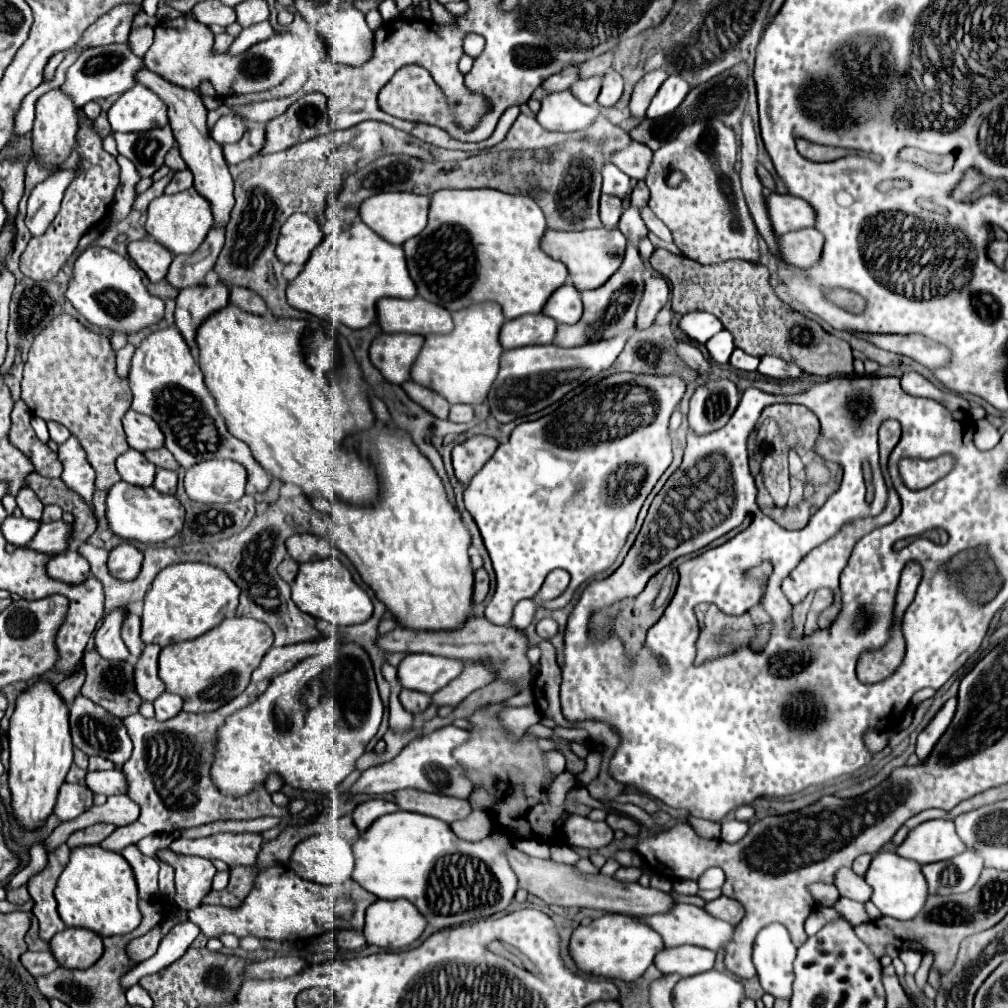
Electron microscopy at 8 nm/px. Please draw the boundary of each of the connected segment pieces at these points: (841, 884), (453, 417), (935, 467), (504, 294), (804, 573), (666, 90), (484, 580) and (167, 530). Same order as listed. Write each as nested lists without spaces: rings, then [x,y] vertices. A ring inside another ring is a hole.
[[[840,868],[834,876],[834,886],[842,896],[852,898],[856,902],[866,902],[870,900],[870,894],[872,894],[872,888],[866,884],[866,880],[854,874],[852,868]]]
[[[466,404],[452,406],[450,414],[448,414],[450,422],[470,422],[472,418],[474,418],[474,410],[472,410],[472,406],[466,406]]]
[[[942,454],[934,460],[926,460],[926,462],[916,460],[916,458],[904,458],[900,462],[900,476],[908,488],[920,490],[920,488],[928,488],[930,484],[944,478],[952,466],[954,466],[954,456],[950,456],[950,454]]]
[[[438,190],[430,198],[430,214],[426,228],[402,244],[410,276],[418,288],[418,296],[434,302],[450,312],[476,304],[480,300],[494,300],[502,306],[506,320],[522,314],[542,312],[550,294],[560,288],[568,270],[540,250],[540,238],[546,232],[546,220],[540,206],[528,196],[512,196],[500,190]]]
[[[860,518],[860,520],[852,520],[848,524],[844,524],[838,534],[834,534],[832,538],[828,538],[824,544],[820,544],[818,548],[814,548],[810,554],[806,554],[800,564],[784,578],[784,594],[786,598],[790,600],[790,604],[794,602],[800,602],[806,598],[808,592],[814,592],[818,588],[832,588],[834,592],[834,604],[830,608],[826,608],[820,618],[818,618],[818,624],[820,628],[830,628],[830,624],[836,620],[836,616],[840,614],[842,610],[842,600],[840,600],[840,590],[838,590],[838,578],[840,578],[840,572],[844,570],[846,562],[848,562],[848,556],[854,548],[854,544],[868,532],[872,532],[872,524],[874,524],[874,518]]]
[[[680,76],[666,78],[660,90],[656,92],[656,96],[652,98],[646,118],[656,120],[656,118],[662,118],[674,112],[680,106],[680,102],[684,100],[684,96],[688,94],[688,90],[690,90],[690,84],[686,84],[686,80],[680,80]]]
[[[484,568],[476,570],[476,584],[474,584],[474,604],[480,604],[480,602],[484,602],[484,598],[488,596],[488,586],[490,586],[488,572],[486,572]]]
[[[116,482],[106,496],[106,518],[114,534],[124,540],[138,542],[164,542],[180,532],[184,526],[184,508],[176,496],[164,496],[156,488],[140,488],[128,482]]]

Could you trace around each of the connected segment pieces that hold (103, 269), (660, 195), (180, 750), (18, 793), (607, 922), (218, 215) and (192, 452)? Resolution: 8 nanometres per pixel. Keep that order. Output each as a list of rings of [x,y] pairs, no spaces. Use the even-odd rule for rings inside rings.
[[[88,248],[76,258],[66,298],[88,322],[122,334],[138,332],[140,328],[160,322],[164,316],[164,302],[148,294],[138,268],[110,248]]]
[[[720,120],[694,122],[684,126],[676,138],[654,152],[646,176],[650,188],[648,206],[668,226],[674,244],[690,260],[700,264],[720,264],[726,260],[758,262],[760,258],[758,232],[744,202],[740,176],[734,170],[736,154],[738,144],[732,128],[726,128]],[[674,170],[686,176],[678,188],[666,184],[668,174]]]
[[[300,642],[288,648],[270,648],[270,654],[266,654],[262,664],[254,670],[252,676],[254,680],[250,680],[248,688],[214,712],[204,714],[180,712],[168,722],[158,722],[156,718],[148,720],[142,714],[132,714],[124,718],[124,726],[134,744],[134,752],[130,760],[126,760],[126,764],[122,766],[122,772],[126,776],[128,786],[126,794],[140,806],[140,818],[130,826],[116,828],[102,842],[102,846],[106,850],[120,852],[124,846],[136,844],[138,840],[158,832],[172,834],[176,830],[194,828],[216,820],[252,820],[262,816],[276,816],[276,818],[286,816],[286,808],[274,806],[266,788],[258,788],[256,792],[252,792],[252,796],[242,796],[240,800],[228,800],[228,796],[220,796],[220,792],[212,788],[212,782],[208,780],[208,760],[212,760],[212,736],[216,734],[216,728],[224,722],[226,716],[258,698],[268,688],[274,676],[288,672],[300,660],[316,652],[318,648],[312,642]]]
[[[40,680],[30,690],[20,694],[16,702],[16,710],[10,718],[10,768],[8,768],[8,786],[10,786],[10,810],[12,816],[24,830],[36,830],[46,824],[46,818],[52,814],[58,790],[64,784],[64,778],[72,766],[72,740],[68,728],[68,706],[60,704],[56,692],[52,692],[52,684]]]
[[[604,914],[602,918],[592,920],[588,926],[578,926],[572,932],[568,944],[568,952],[582,972],[604,978],[618,978],[626,982],[634,982],[636,978],[640,978],[644,970],[652,964],[656,952],[660,952],[662,948],[664,944],[658,932],[632,916],[622,914]]]
[[[142,68],[136,74],[138,82],[144,84],[146,88],[150,88],[152,92],[156,92],[168,106],[170,110],[170,128],[174,132],[174,138],[180,146],[180,154],[188,166],[188,170],[194,174],[194,190],[200,192],[200,196],[204,196],[210,202],[210,210],[214,216],[214,228],[224,228],[228,224],[230,218],[230,210],[234,206],[234,184],[232,184],[232,176],[228,172],[228,164],[222,156],[222,146],[216,144],[210,136],[210,130],[206,126],[206,108],[200,100],[200,96],[192,90],[184,90],[180,86],[168,84],[166,80],[160,80],[160,76],[156,76],[154,72],[148,72],[146,68]]]
[[[174,326],[160,328],[140,342],[130,362],[128,384],[134,394],[132,408],[136,412],[152,416],[158,422],[166,436],[166,448],[174,454],[182,468],[190,468],[202,460],[214,458],[236,460],[244,464],[244,468],[248,470],[248,482],[258,492],[268,490],[272,478],[260,468],[260,464],[256,464],[250,448],[228,432],[224,418],[220,416],[216,402],[204,384],[198,362],[192,358],[188,344],[184,344],[184,338],[180,336],[180,332],[176,332]]]

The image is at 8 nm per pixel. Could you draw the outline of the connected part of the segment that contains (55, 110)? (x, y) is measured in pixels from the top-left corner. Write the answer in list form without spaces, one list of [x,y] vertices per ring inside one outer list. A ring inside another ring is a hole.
[[[60,88],[46,92],[36,102],[36,120],[34,120],[32,132],[34,132],[32,150],[34,150],[36,158],[40,158],[46,166],[60,166],[70,156],[70,150],[76,144],[78,114],[76,114],[76,104],[72,102],[72,98],[66,92],[62,92]]]

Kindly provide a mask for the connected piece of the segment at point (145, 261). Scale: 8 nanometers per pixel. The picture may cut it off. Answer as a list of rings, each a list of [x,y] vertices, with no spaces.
[[[140,240],[128,244],[128,254],[150,282],[160,282],[172,262],[172,254],[154,240]]]

